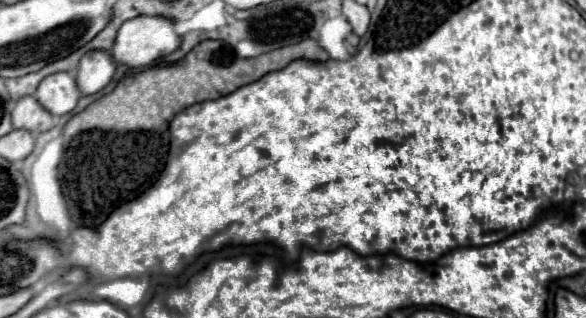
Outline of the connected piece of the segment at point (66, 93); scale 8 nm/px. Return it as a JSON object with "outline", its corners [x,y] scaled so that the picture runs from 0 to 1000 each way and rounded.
{"outline":[[[96,226],[68,258],[58,302],[82,352],[106,365],[130,340],[140,296],[123,226]]]}

